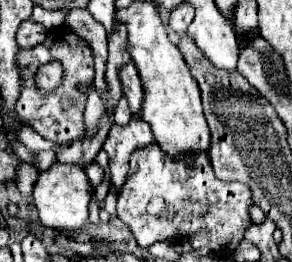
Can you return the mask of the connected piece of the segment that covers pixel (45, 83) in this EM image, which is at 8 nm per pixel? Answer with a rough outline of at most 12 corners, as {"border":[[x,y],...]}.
{"border":[[58,60],[42,64],[36,86],[54,92],[62,84],[64,70]]}

